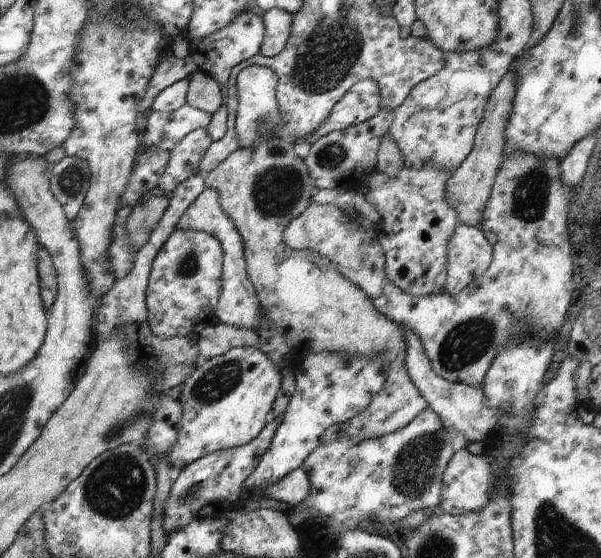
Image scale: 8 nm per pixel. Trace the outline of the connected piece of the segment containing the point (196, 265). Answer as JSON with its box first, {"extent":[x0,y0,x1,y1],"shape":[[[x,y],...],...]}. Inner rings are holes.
{"extent":[145,229,223,338],"shape":[[[175,229],[154,258],[146,287],[145,303],[150,332],[160,338],[199,334],[206,326],[218,324],[218,308],[223,275],[223,252],[215,236],[204,231]]]}

